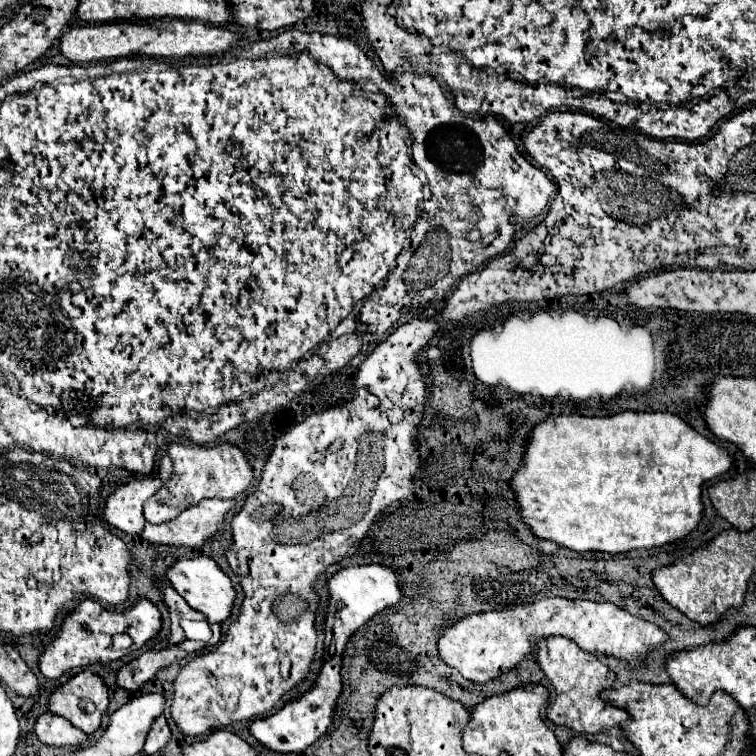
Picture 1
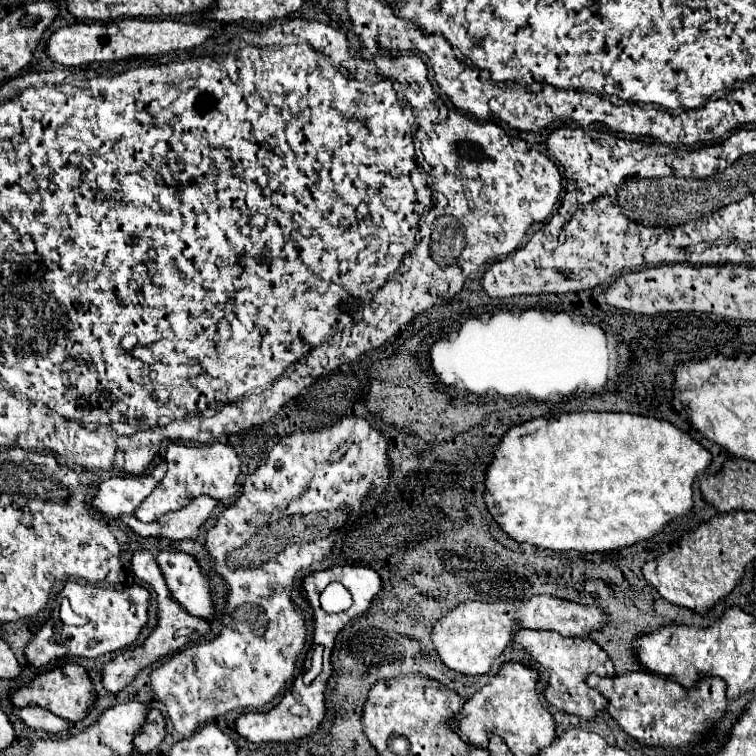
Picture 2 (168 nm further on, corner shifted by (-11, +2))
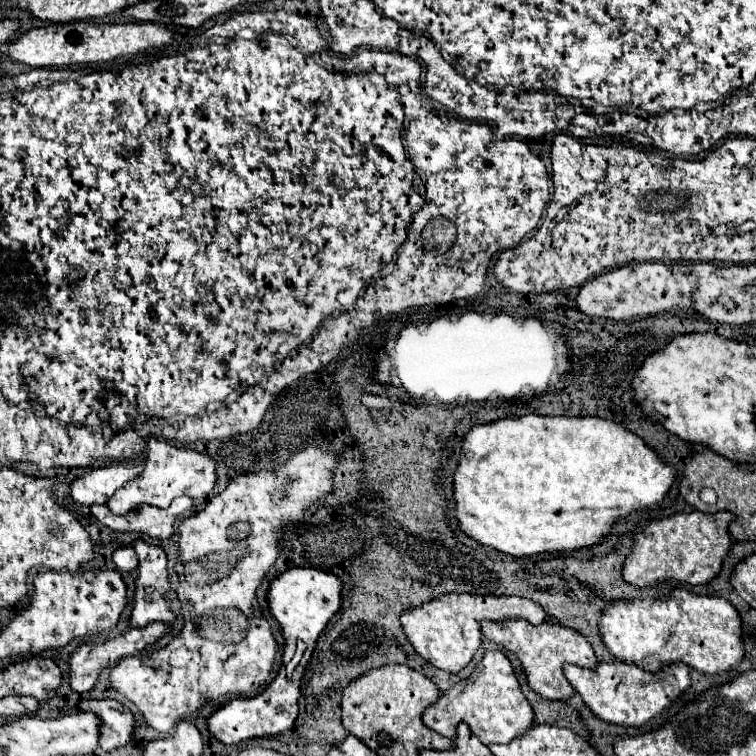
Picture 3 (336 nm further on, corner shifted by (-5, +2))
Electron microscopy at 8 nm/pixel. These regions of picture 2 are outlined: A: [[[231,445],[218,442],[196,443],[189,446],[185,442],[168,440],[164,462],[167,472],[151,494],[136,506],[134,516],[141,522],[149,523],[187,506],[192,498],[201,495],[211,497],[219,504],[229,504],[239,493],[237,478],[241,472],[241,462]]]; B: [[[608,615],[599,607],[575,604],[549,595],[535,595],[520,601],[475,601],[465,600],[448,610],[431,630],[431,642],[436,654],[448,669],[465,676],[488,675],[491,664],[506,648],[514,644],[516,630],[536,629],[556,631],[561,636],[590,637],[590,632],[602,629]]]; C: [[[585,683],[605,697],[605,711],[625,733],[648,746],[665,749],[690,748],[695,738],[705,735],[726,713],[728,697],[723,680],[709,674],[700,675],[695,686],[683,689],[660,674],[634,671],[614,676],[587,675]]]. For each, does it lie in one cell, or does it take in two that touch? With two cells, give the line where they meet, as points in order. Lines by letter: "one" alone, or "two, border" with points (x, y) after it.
A: one
B: one
C: one

